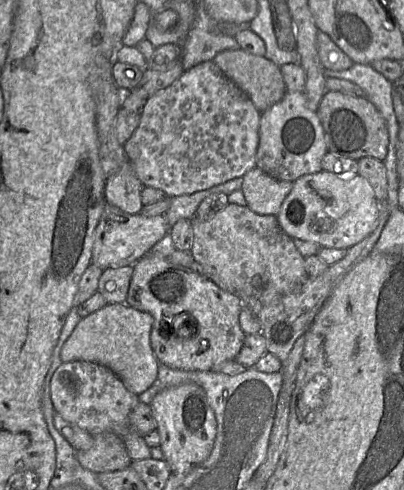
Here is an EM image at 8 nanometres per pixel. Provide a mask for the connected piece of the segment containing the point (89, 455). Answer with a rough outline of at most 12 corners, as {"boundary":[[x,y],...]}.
{"boundary":[[102,432],[75,452],[82,467],[103,473],[130,466],[120,437]]}

